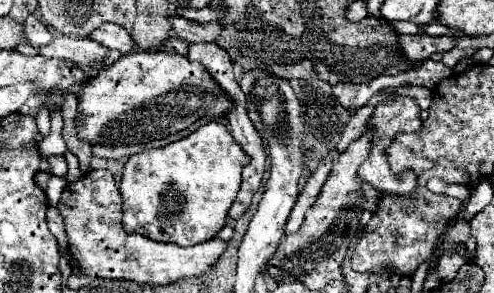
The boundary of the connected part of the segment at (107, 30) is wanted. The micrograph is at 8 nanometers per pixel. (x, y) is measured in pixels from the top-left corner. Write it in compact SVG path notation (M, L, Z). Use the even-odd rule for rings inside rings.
M105 22L101 24L97 30L93 30L89 36L89 40L99 42L101 46L109 48L109 50L119 50L121 54L127 54L129 50L135 48L135 42L131 40L131 36L127 34L125 28L113 24L113 22Z

